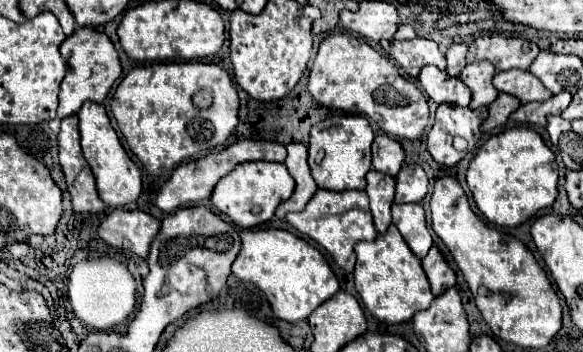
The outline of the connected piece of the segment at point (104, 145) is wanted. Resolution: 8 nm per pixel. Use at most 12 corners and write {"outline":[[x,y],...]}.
{"outline":[[104,105],[78,111],[82,151],[102,201],[126,207],[142,175]]}

